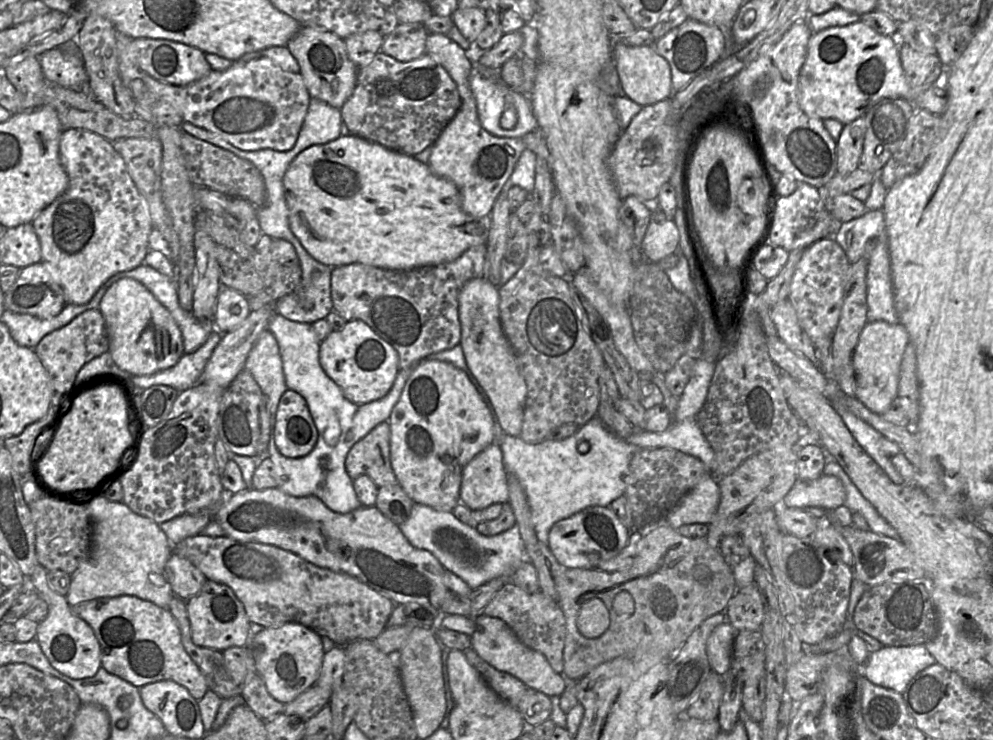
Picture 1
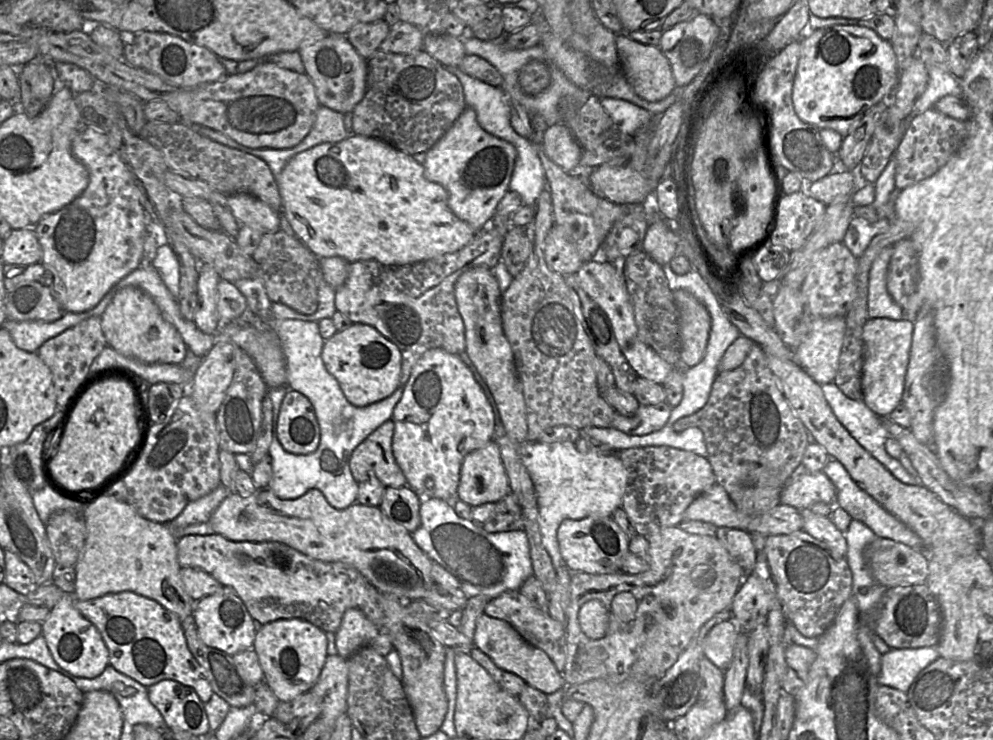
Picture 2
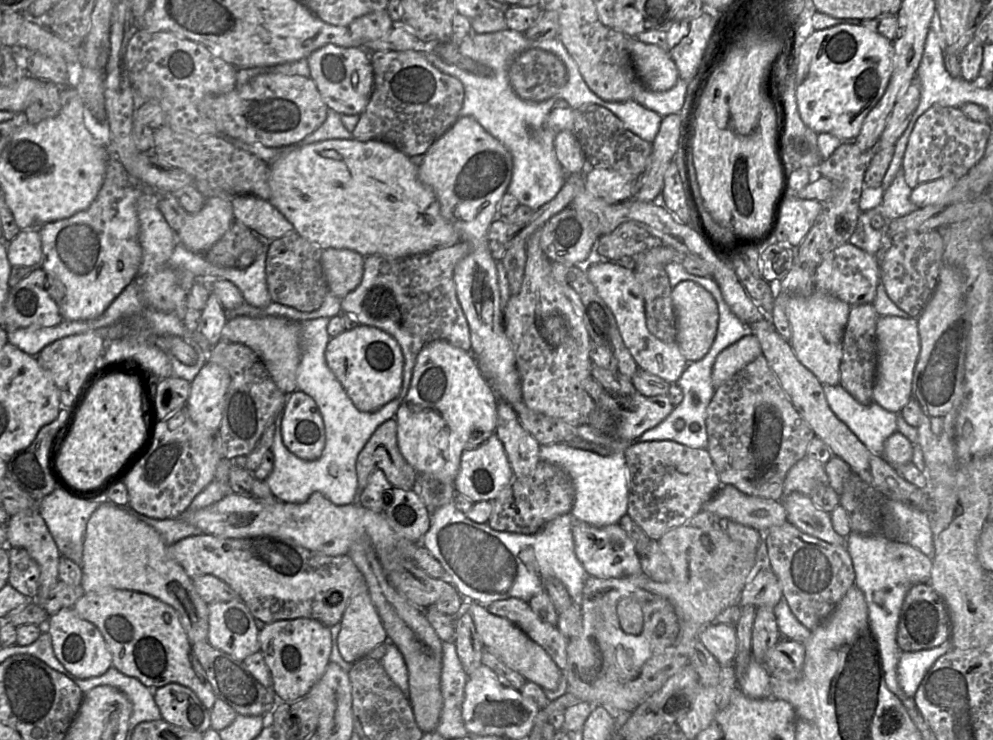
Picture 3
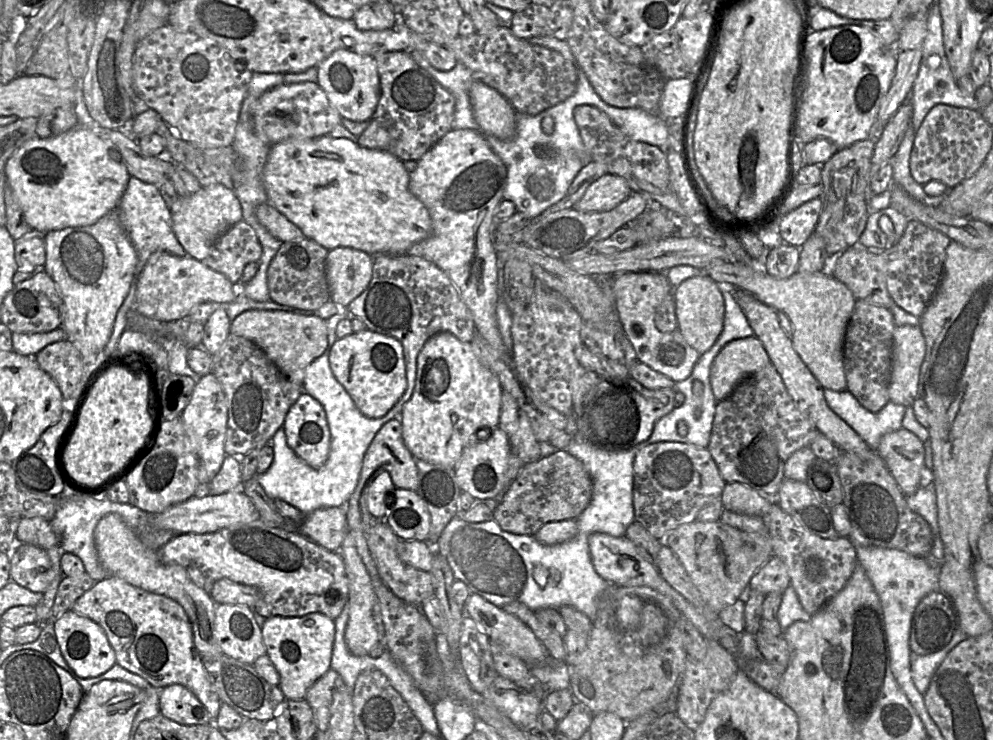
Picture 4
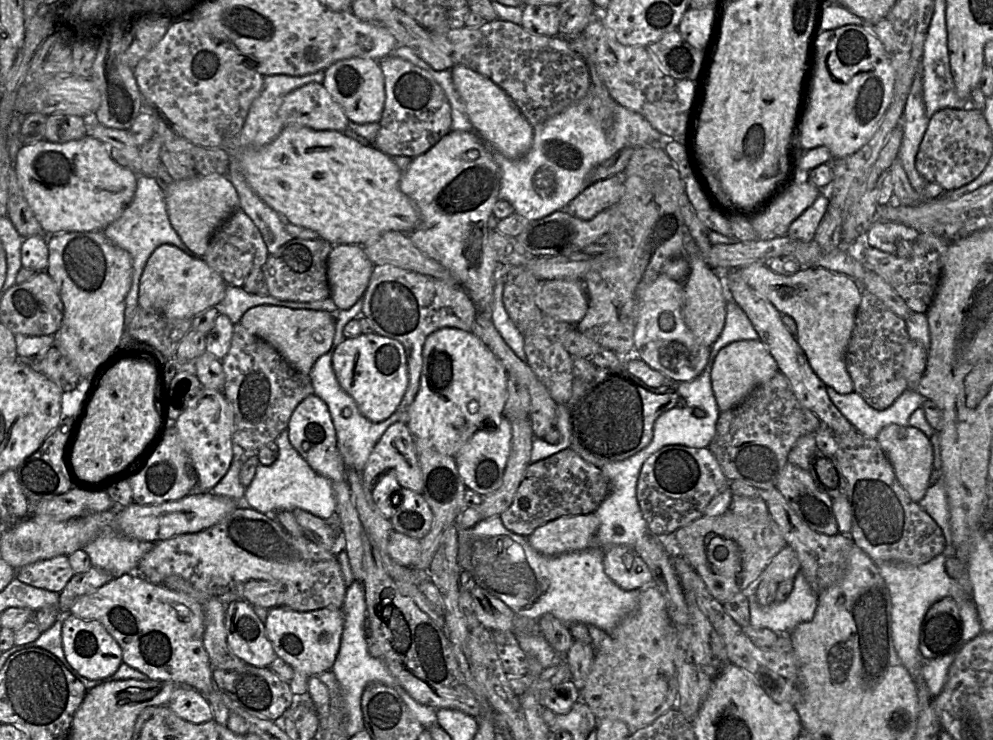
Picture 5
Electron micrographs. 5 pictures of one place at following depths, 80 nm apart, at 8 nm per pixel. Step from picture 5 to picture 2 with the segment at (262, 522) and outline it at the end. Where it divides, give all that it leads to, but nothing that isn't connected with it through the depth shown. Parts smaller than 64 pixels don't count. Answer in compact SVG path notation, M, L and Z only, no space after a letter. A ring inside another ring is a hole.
M220 534L181 537L177 557L181 567L203 570L232 589L262 625L295 618L336 633L345 611L357 608L383 630L381 593L350 564L312 559L280 542L235 542Z

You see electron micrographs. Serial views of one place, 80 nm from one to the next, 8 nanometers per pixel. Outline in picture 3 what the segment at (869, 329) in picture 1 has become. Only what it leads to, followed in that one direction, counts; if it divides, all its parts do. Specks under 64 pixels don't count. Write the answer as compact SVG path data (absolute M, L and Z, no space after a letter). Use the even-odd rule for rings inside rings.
M880 316L876 324L876 349L873 402L887 411L899 414L911 399L913 372L920 353L917 319Z

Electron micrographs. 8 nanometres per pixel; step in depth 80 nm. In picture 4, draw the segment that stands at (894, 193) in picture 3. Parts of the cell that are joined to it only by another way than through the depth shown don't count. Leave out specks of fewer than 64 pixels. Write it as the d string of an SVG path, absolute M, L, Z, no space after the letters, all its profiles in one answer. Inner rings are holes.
M909 126L897 152L891 159L893 184L900 186L910 196L927 205L939 206L944 195L927 195L923 190L923 185L917 183L910 173L909 159L915 135L916 131Z

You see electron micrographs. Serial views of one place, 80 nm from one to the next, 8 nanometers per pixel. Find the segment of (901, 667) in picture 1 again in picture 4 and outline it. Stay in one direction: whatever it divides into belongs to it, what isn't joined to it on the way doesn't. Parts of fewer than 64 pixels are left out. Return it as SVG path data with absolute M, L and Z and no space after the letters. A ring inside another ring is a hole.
M958 628L951 641L940 651L929 655L912 657L911 674L913 682L919 692L923 695L925 694L938 667L944 661L948 653L950 653L958 643L962 643L966 640L966 636L967 635Z

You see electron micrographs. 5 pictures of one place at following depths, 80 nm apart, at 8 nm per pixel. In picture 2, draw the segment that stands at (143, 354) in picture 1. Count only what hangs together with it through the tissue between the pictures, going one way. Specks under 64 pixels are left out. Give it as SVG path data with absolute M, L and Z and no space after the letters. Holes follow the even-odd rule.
M127 286L113 297L101 315L108 346L120 354L146 363L181 364L187 347L177 329L167 321L152 297L139 288Z

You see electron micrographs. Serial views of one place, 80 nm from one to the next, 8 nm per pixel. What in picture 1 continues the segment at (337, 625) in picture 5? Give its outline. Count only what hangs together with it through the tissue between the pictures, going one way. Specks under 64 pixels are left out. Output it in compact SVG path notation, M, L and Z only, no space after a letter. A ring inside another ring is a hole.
M294 622L264 628L251 636L250 649L255 673L263 678L269 694L282 704L295 700L316 683L325 654L322 637L314 630Z

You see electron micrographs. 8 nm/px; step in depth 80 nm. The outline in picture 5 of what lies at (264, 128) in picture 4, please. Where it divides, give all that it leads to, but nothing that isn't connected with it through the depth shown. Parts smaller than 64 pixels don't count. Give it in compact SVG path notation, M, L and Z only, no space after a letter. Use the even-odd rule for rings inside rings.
M309 83L284 97L280 117L285 126L344 132L350 120L321 83Z

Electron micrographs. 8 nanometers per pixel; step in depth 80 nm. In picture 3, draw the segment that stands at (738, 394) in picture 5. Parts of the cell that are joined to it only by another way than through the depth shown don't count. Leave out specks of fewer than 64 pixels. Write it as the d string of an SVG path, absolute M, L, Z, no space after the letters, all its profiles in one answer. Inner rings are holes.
M753 334L745 335L716 357L712 368L712 384L717 388L728 381L736 372L762 354L758 339Z

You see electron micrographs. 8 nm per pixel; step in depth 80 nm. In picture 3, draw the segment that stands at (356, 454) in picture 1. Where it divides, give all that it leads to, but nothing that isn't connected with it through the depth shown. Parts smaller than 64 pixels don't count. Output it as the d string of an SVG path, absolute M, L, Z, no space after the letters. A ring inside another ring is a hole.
M394 418L382 423L370 437L356 460L357 492L356 501L368 483L369 476L375 471L381 470L393 487L413 490L417 472L402 456L397 442L397 422Z

